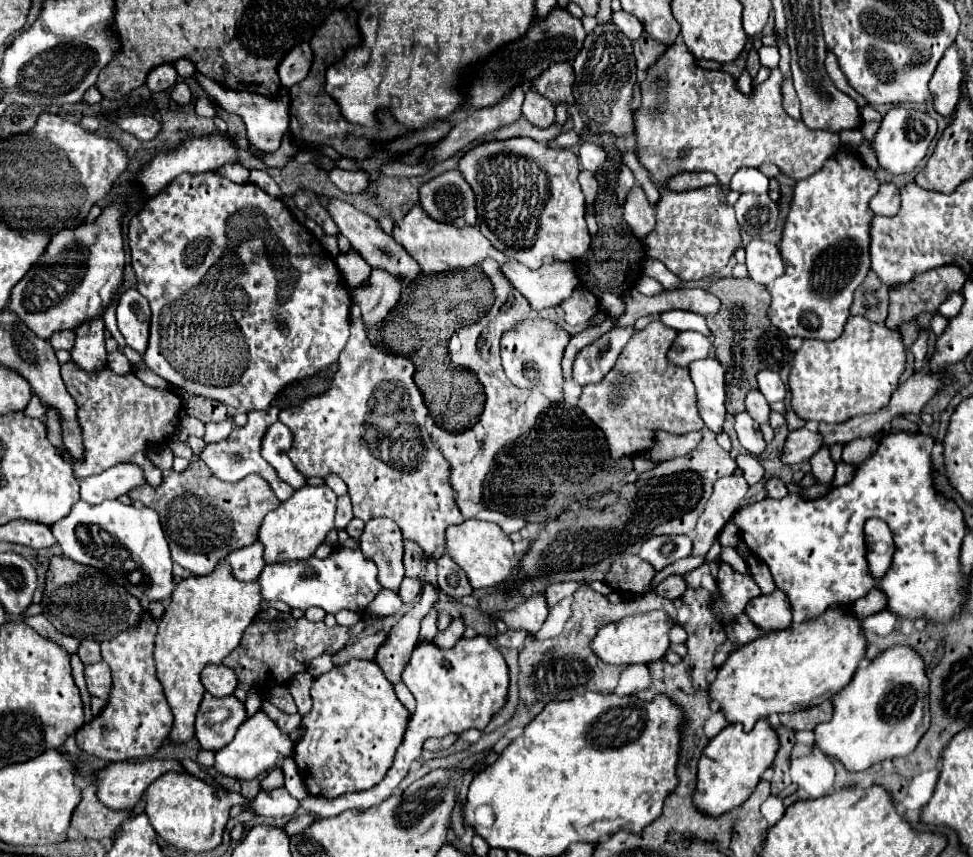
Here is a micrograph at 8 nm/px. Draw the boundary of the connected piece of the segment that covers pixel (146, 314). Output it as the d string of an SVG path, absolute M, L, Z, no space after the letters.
M135 288L123 292L117 304L119 330L125 336L127 346L139 352L141 356L145 354L149 342L149 320L151 320L149 302Z

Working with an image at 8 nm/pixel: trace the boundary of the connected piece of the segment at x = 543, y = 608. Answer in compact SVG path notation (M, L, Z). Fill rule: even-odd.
M537 594L511 612L499 612L499 618L507 624L507 628L527 630L531 636L535 636L539 632L539 628L543 626L547 612L549 610L547 610L547 604L545 604L545 596Z

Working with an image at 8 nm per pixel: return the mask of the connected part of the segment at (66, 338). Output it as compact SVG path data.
M63 330L63 332L55 332L49 338L53 350L71 350L73 342L75 342L75 332L73 330Z

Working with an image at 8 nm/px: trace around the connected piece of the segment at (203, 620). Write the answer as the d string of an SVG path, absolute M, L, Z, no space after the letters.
M223 560L211 574L207 576L187 576L175 586L175 592L171 596L171 602L159 620L159 634L155 640L155 664L157 664L157 676L163 686L163 694L171 706L173 712L173 728L169 732L169 742L185 744L193 738L193 722L197 708L201 704L201 698L205 694L205 688L199 680L201 670L205 664L221 664L221 660L233 652L239 646L241 634L251 624L259 608L261 594L257 582L237 582L231 574L231 568L227 560Z

